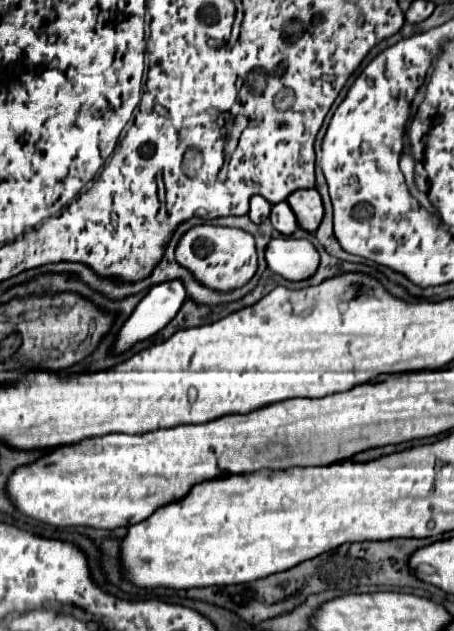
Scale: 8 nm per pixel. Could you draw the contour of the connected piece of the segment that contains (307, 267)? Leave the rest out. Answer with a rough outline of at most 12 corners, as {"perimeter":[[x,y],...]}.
{"perimeter":[[272,238],[266,262],[286,280],[316,272],[320,256],[308,240]]}

